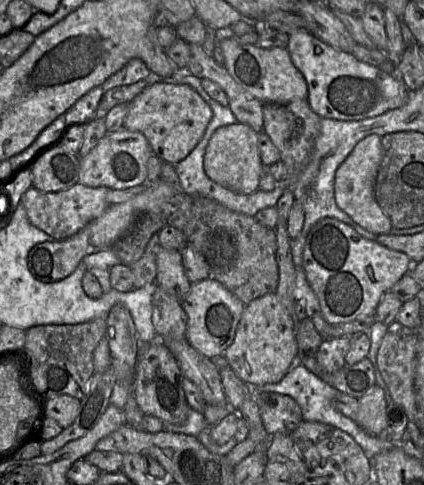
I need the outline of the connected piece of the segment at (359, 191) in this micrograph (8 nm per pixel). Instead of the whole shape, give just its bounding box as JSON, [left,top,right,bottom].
[334,134,390,234]

